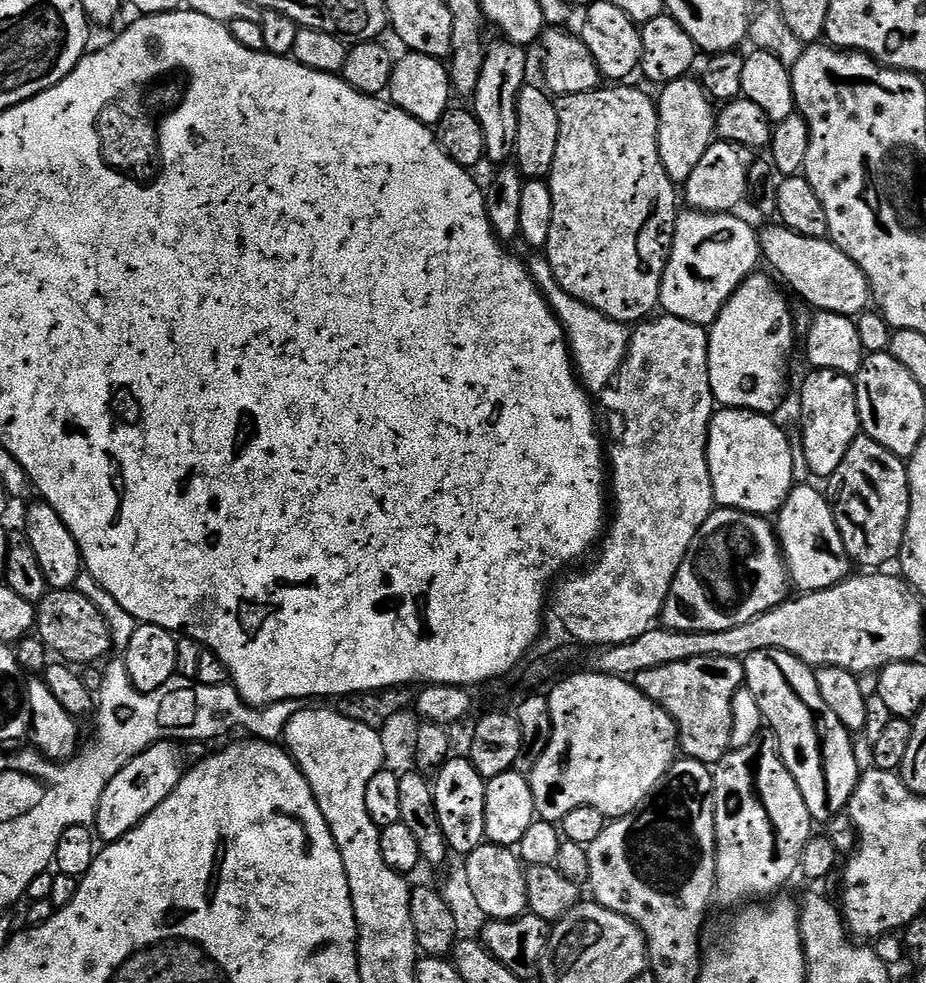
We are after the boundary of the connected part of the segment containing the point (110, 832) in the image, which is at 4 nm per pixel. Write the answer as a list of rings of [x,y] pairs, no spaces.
[[[160,740],[151,744],[142,754],[138,754],[102,790],[102,798],[98,802],[98,810],[94,821],[94,832],[101,841],[121,840],[125,834],[148,817],[156,807],[178,786],[186,771],[181,763],[181,745],[170,740]]]

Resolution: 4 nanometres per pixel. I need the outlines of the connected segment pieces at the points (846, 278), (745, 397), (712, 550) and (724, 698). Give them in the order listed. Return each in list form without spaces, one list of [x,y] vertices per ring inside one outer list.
[[[779,222],[768,224],[764,229],[761,227],[758,235],[761,257],[766,258],[766,264],[768,260],[769,266],[773,268],[771,271],[785,285],[788,283],[812,310],[855,318],[869,307],[868,280],[860,267],[831,240],[806,238]]]
[[[753,274],[741,282],[738,290],[734,290],[734,294],[722,306],[718,318],[708,328],[708,373],[710,390],[717,405],[742,408],[746,412],[772,414],[783,402],[784,387],[788,384],[788,355],[792,352],[792,316],[788,310],[787,298],[780,293],[781,285],[771,275],[760,275]]]
[[[717,507],[700,523],[700,529],[694,534],[668,590],[659,619],[663,627],[672,628],[675,632],[730,630],[730,626],[750,622],[750,618],[781,604],[789,592],[788,570],[784,566],[780,541],[776,538],[773,525],[765,517],[754,516],[750,512]]]
[[[703,656],[680,662],[670,662],[666,666],[654,666],[642,670],[634,677],[634,683],[646,698],[662,706],[676,723],[678,748],[685,757],[703,764],[714,766],[730,750],[730,730],[732,729],[732,698],[736,689],[744,684],[744,666],[740,660],[729,656]]]

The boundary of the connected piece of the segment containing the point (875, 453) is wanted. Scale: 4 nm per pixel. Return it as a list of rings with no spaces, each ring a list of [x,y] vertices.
[[[863,434],[846,450],[846,458],[834,470],[832,476],[827,477],[827,495],[830,497],[832,517],[836,519],[836,525],[840,531],[840,537],[844,548],[848,552],[849,561],[865,564],[865,569],[876,570],[880,564],[888,564],[897,559],[900,547],[904,544],[904,530],[908,521],[910,510],[910,494],[908,493],[908,466],[901,457],[896,456],[890,450],[886,450],[878,442]]]

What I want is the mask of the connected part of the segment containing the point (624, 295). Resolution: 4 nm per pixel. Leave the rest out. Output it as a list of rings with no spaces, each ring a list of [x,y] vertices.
[[[601,86],[594,89],[593,92],[570,94],[556,100],[558,142],[554,150],[552,168],[546,177],[552,199],[552,217],[550,218],[546,255],[548,269],[552,272],[552,277],[560,283],[562,290],[566,290],[566,294],[578,298],[583,304],[589,304],[591,308],[610,318],[619,320],[625,326],[632,326],[651,317],[657,311],[660,303],[660,283],[664,277],[664,267],[668,264],[668,250],[672,246],[672,231],[676,228],[678,188],[666,174],[658,154],[658,142],[656,141],[658,118],[656,117],[655,99],[651,95],[648,97],[646,93],[639,92],[636,88],[624,87],[628,86]]]

